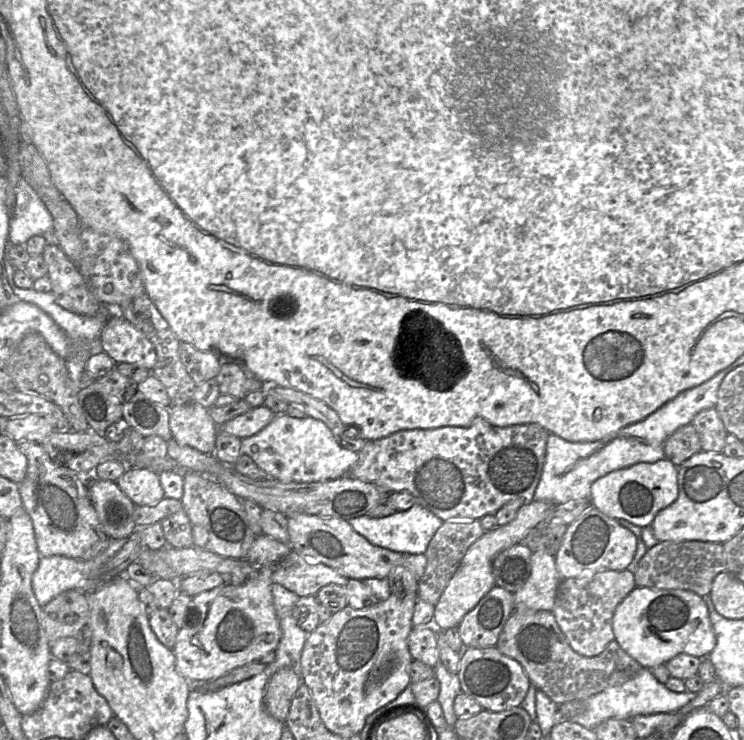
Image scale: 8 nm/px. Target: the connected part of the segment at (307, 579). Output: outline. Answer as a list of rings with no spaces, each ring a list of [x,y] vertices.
[[[291,551],[273,568],[271,579],[299,597],[316,595],[328,584],[346,586],[349,581],[335,569],[307,559],[295,551]]]

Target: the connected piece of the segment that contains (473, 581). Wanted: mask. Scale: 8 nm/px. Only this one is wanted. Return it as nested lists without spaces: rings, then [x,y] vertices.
[[[536,500],[531,501],[529,504],[521,505],[511,522],[486,531],[469,547],[459,568],[435,605],[433,623],[438,631],[445,631],[455,626],[458,627],[463,617],[495,586],[491,569],[491,562],[494,556],[513,545],[522,543],[523,539],[540,523],[553,505],[557,504]]]

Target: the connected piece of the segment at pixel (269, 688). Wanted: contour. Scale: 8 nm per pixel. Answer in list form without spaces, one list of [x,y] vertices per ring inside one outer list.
[[[290,668],[277,671],[265,688],[263,703],[268,714],[285,723],[292,699],[301,683],[301,673],[298,674]]]

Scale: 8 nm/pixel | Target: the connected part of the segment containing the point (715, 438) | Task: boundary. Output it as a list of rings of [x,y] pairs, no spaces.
[[[714,407],[699,412],[691,424],[699,434],[703,451],[723,451],[728,432]]]

